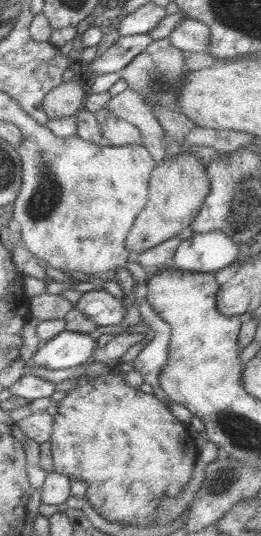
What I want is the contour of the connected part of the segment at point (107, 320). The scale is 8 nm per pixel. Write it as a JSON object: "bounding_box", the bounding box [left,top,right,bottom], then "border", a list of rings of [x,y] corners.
{"bounding_box":[75,290,127,327],"border":[[[94,290],[83,294],[75,306],[75,310],[81,311],[98,327],[121,325],[127,314],[127,308],[125,300],[117,299],[105,290]]]}

